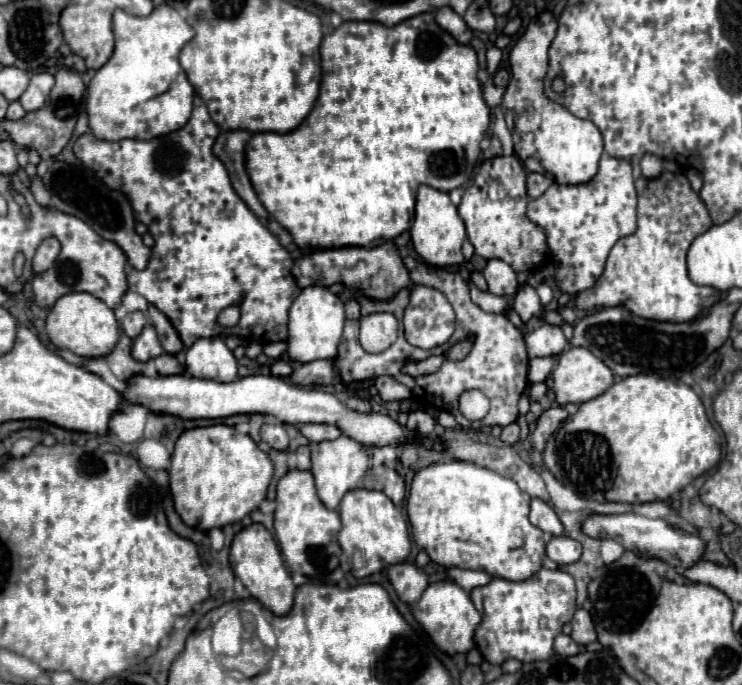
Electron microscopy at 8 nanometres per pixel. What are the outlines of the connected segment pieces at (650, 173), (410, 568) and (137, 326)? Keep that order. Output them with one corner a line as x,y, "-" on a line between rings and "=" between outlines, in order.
646,154
646,156
642,158
642,162
640,162
640,166
642,166
642,176
644,176
644,178
656,178
656,176
660,176
660,174
662,174
662,164
664,164
662,158
652,156
652,154
=
408,562
390,566
388,580
392,582
398,598
408,604
414,604
422,596
424,588
428,586
428,576
416,564
408,564
=
130,312
124,320
122,320
122,330
124,330
124,334
128,336
128,338
136,338
140,332
142,332
142,328
148,324
148,316
144,314
144,312

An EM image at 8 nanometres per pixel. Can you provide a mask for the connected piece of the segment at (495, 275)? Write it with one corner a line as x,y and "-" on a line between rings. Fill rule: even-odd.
488,260
484,268
488,290
496,296
514,296
518,290
516,272
504,260

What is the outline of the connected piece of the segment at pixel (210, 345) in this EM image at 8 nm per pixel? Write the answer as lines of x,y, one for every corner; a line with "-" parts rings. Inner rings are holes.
222,338
196,340
186,350
186,372
194,378
232,382
238,378
238,362

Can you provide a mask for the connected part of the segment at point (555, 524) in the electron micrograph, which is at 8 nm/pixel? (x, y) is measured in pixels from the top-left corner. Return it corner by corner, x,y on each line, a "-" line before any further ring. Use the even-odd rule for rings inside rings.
532,498
532,502
530,502
530,522
534,526
538,526
540,530
552,534
552,536
560,536
564,532
564,526
558,520
554,508
550,504
546,504
544,500

